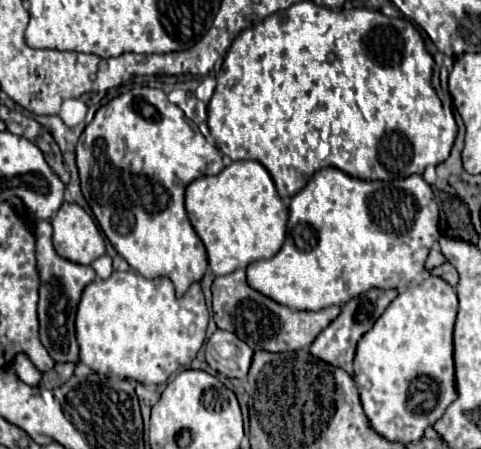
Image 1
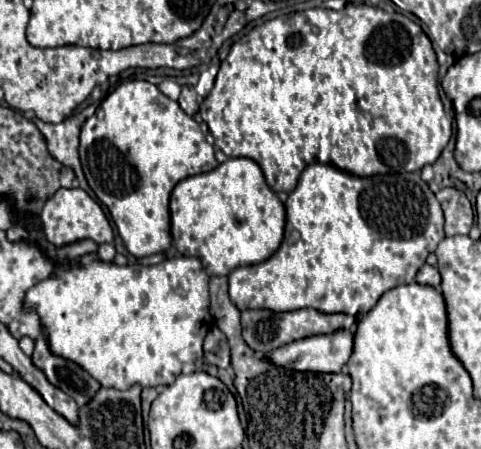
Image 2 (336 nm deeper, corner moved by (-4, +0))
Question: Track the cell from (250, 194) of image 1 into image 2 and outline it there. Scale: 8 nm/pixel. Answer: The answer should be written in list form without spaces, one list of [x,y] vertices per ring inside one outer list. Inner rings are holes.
[[[228,158],[206,174],[178,182],[170,194],[170,234],[176,250],[196,256],[208,276],[230,274],[238,266],[270,258],[282,242],[284,204],[268,188],[260,166],[250,158]]]

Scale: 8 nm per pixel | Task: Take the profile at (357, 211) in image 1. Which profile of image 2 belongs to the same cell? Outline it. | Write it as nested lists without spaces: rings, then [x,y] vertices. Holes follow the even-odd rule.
[[[316,162],[304,168],[298,186],[290,192],[284,206],[286,228],[280,248],[264,262],[240,266],[228,274],[230,300],[240,312],[250,308],[272,312],[316,308],[318,312],[344,312],[362,318],[386,290],[414,282],[426,256],[434,252],[444,238],[440,202],[420,178],[420,172],[360,178],[332,164]]]

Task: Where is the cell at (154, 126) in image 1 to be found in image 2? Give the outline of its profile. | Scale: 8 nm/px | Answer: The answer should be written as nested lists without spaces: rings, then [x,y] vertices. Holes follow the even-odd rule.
[[[146,80],[124,82],[102,100],[94,116],[88,118],[82,126],[80,160],[90,188],[110,210],[110,216],[118,228],[120,238],[124,240],[126,250],[136,258],[166,252],[172,246],[168,210],[172,188],[188,176],[210,172],[218,166],[214,148],[206,142],[206,136],[202,134],[198,122],[190,118],[176,100],[170,100],[158,90],[158,86]]]

